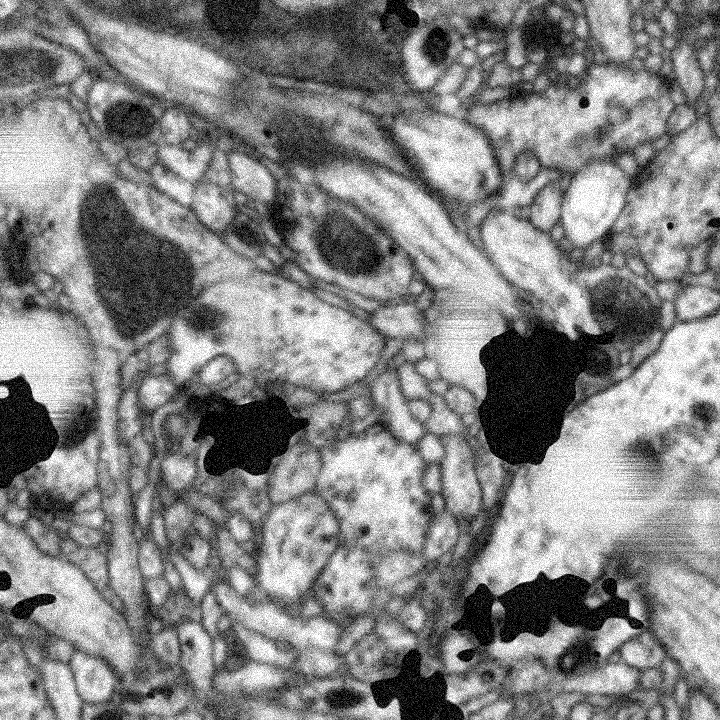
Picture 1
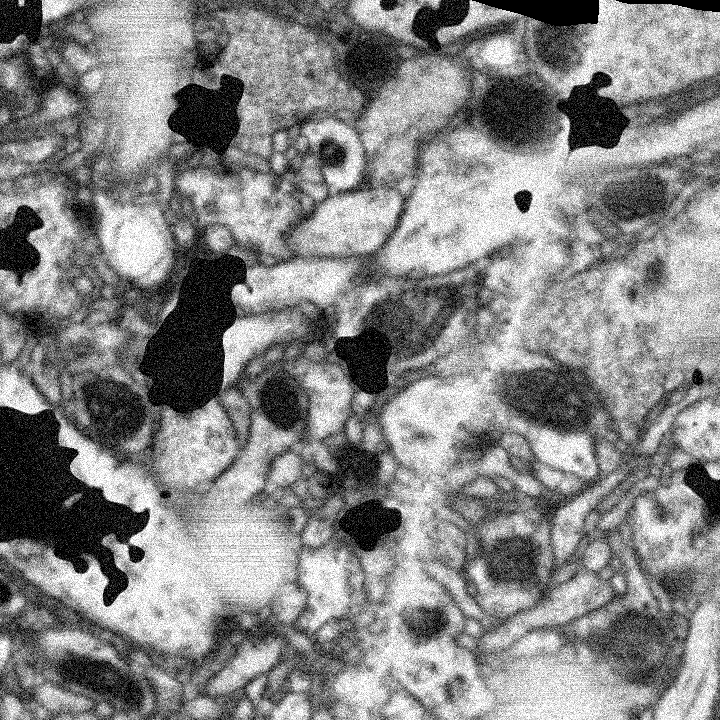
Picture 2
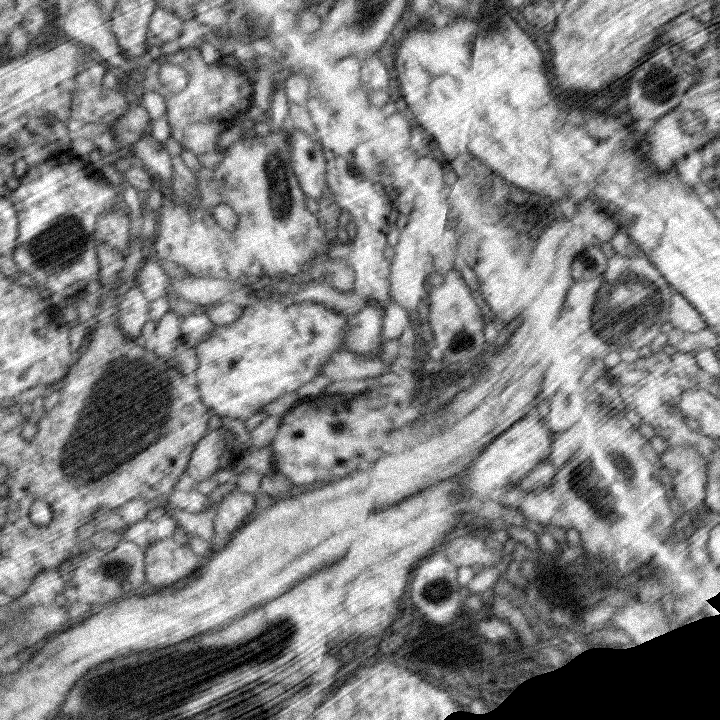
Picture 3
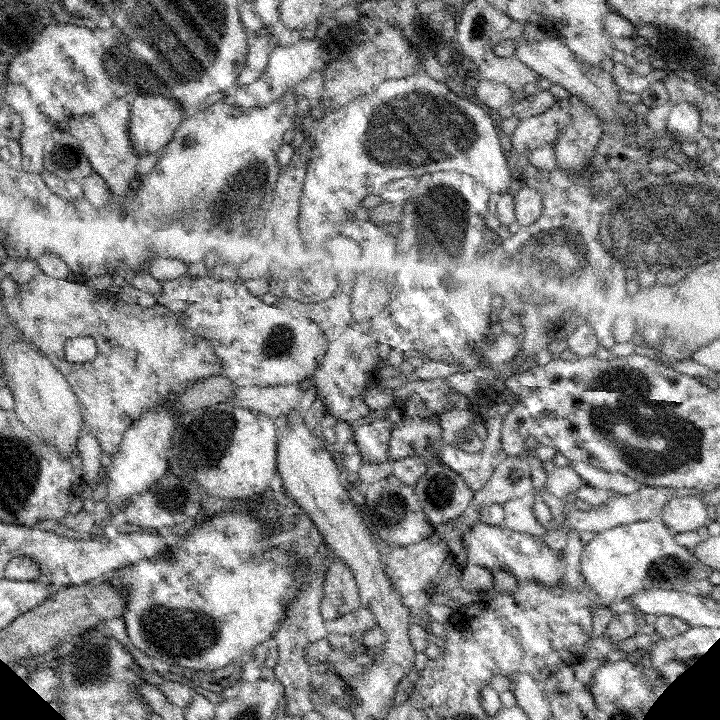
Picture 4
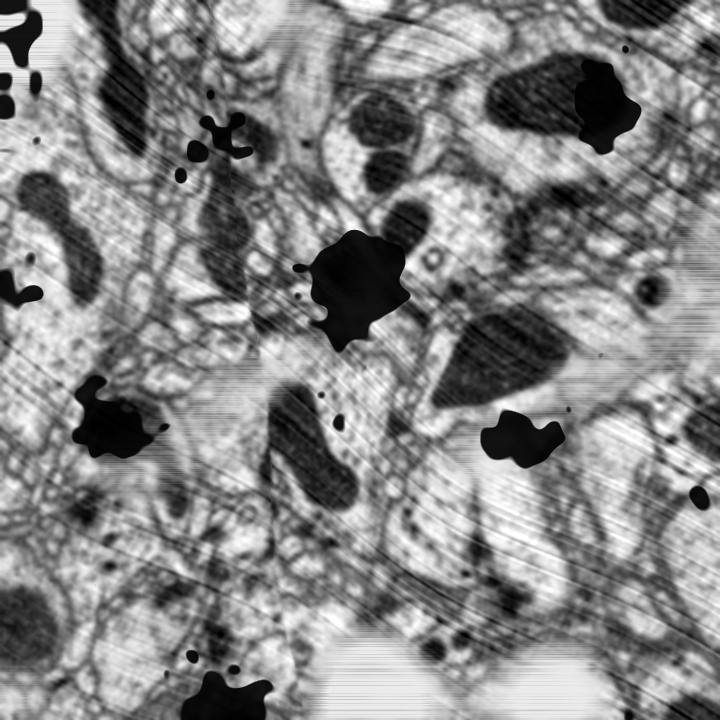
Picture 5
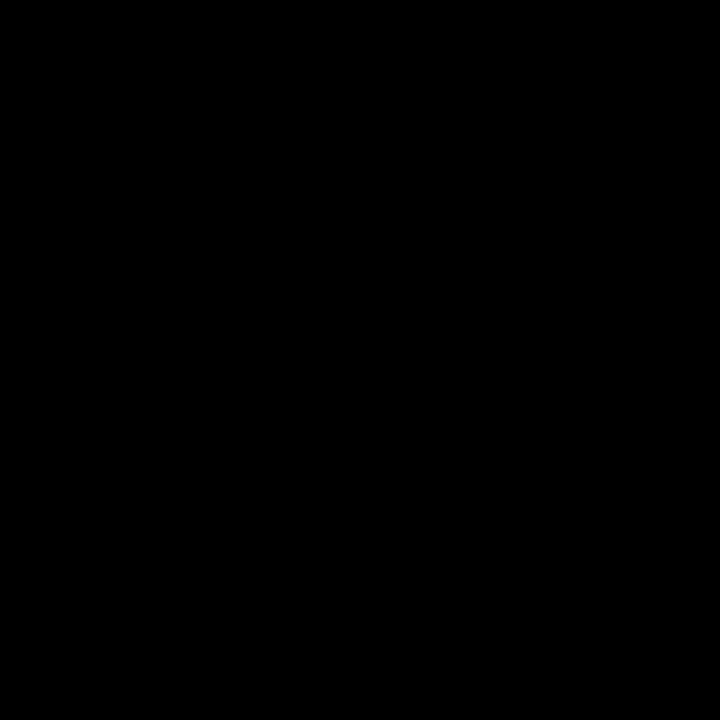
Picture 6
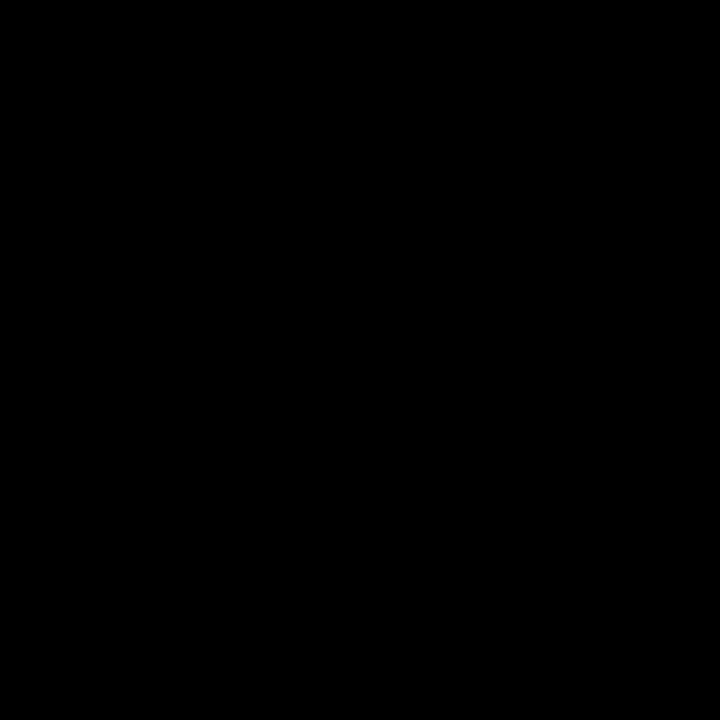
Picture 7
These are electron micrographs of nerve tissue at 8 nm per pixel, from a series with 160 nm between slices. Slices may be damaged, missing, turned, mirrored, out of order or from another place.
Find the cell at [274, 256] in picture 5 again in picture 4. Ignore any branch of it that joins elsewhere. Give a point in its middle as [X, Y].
[373, 438]

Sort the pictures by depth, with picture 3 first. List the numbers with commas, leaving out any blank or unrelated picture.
3, 1, 2, 4, 5

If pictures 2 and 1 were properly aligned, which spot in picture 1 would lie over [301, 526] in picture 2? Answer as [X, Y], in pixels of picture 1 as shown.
[441, 442]

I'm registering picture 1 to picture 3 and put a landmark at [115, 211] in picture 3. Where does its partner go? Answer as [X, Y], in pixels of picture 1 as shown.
[117, 457]

